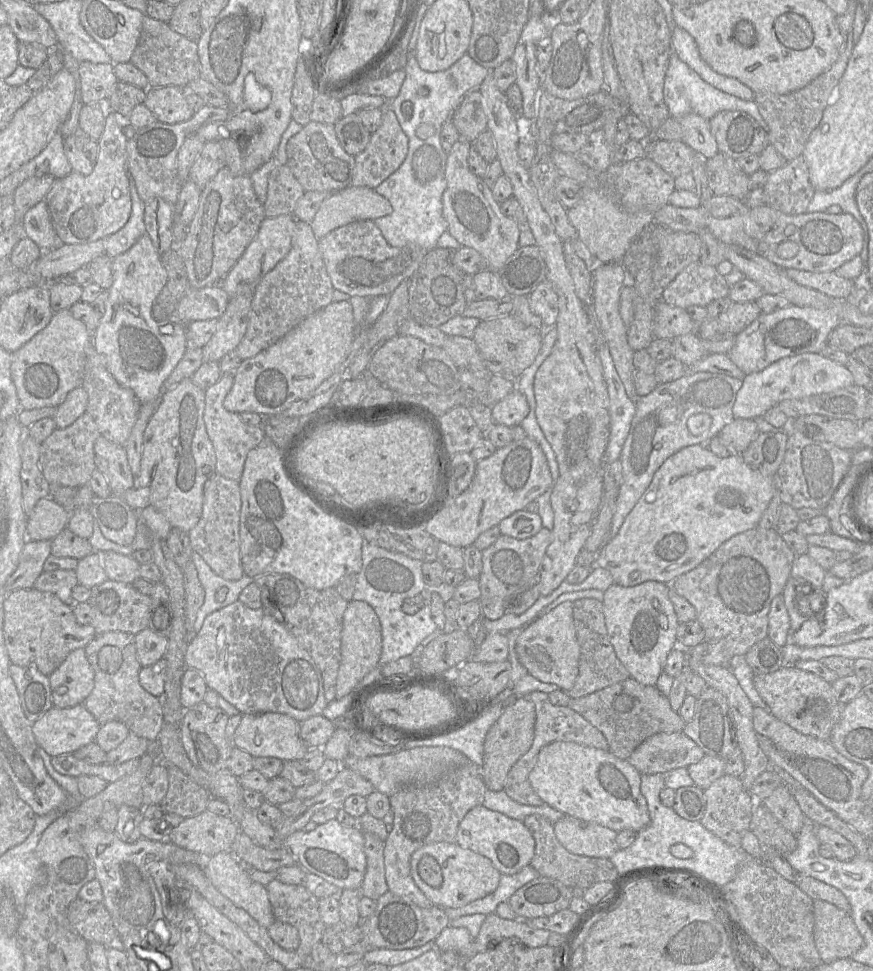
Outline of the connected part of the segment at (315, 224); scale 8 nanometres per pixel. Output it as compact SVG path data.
M349 186L332 193L321 203L310 226L319 240L353 221L374 220L392 211L390 202L375 189Z

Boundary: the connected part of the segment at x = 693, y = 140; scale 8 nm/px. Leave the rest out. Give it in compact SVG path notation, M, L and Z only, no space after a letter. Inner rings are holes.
M691 113L677 120L679 120L682 129L681 141L704 160L708 160L719 153L707 119Z

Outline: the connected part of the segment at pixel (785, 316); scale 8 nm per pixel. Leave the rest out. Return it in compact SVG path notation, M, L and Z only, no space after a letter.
M791 304L772 313L762 313L736 335L728 356L745 375L759 372L784 357L821 353L828 343L829 334L841 323L841 319L834 311Z

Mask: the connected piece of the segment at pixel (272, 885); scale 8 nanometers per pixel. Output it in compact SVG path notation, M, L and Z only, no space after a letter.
M273 879L266 885L275 920L294 926L299 934L299 954L310 955L326 928L318 909L318 898L305 886Z

